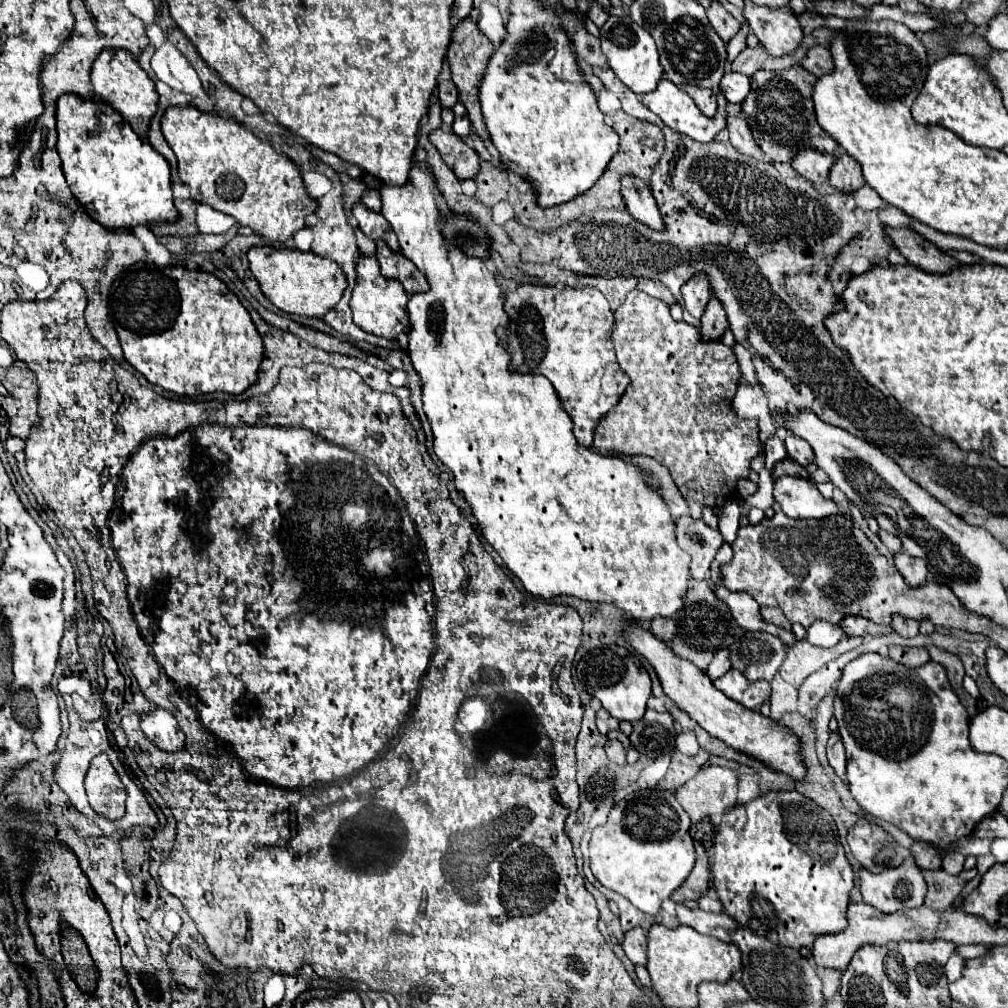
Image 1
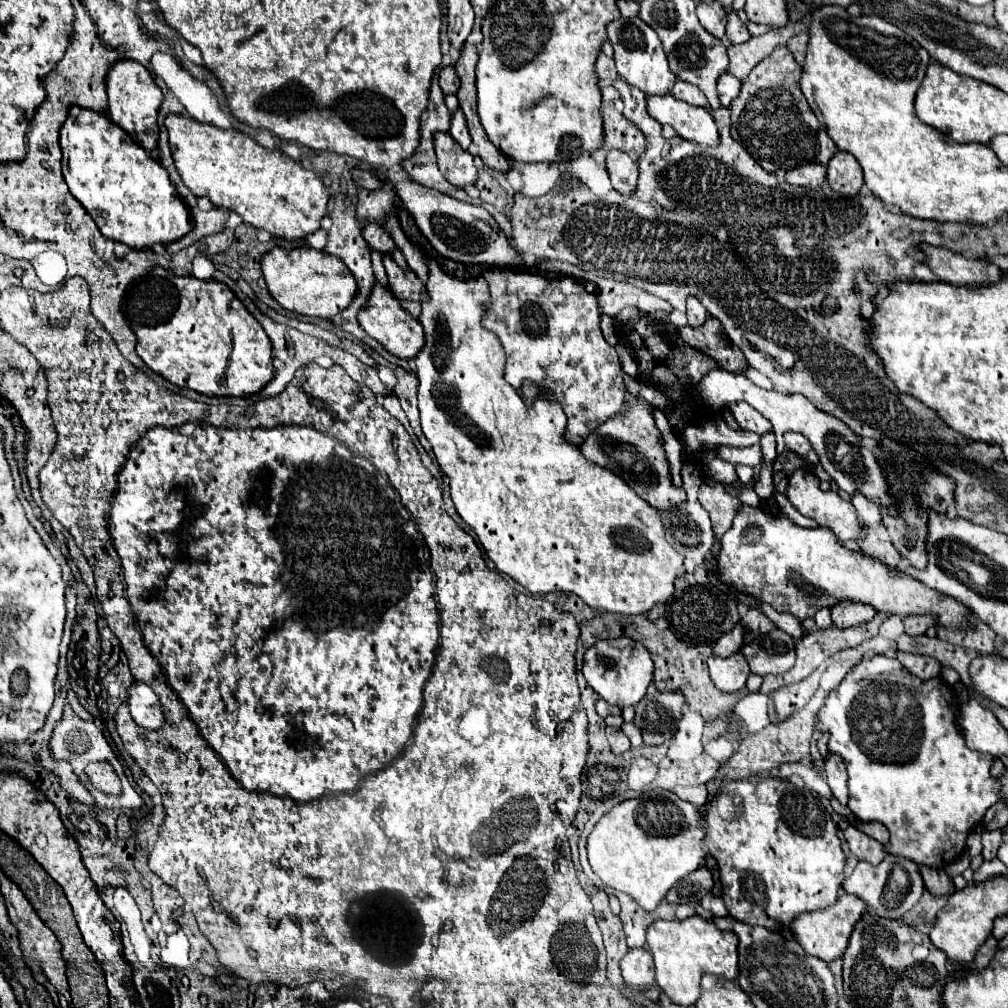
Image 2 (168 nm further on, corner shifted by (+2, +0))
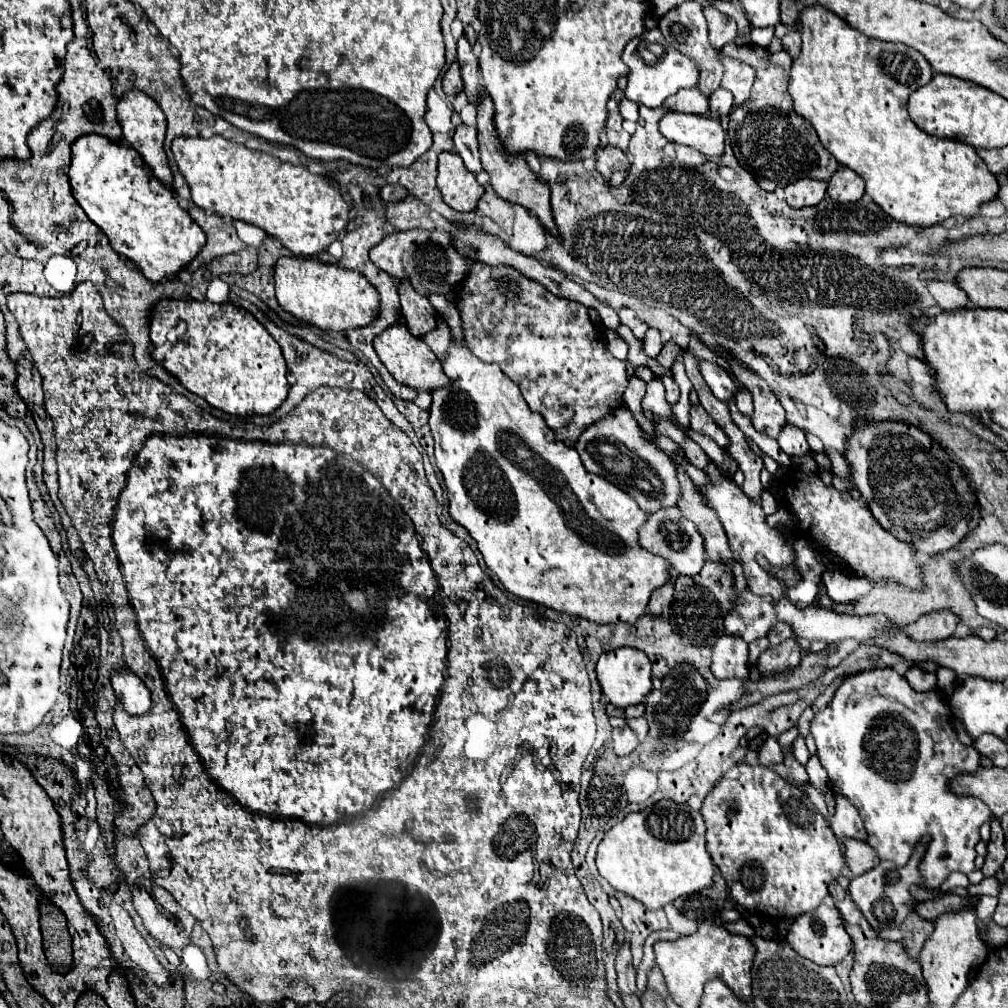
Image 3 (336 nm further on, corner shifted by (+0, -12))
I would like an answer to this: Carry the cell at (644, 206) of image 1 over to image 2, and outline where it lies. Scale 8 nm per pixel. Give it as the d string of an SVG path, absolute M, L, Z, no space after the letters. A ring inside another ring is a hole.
M609 151L605 165L613 189L623 195L633 193L637 183L637 163L623 151Z

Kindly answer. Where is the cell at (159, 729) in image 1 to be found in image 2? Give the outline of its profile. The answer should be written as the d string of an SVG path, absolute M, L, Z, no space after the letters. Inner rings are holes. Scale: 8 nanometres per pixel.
M135 681L129 689L127 705L129 705L131 717L135 719L137 725L141 725L145 729L151 729L151 731L163 727L165 719L163 719L161 703L159 703L157 695L153 693L153 689L149 685Z

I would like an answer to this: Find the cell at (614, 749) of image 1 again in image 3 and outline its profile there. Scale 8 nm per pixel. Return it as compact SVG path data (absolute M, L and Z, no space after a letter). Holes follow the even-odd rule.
M625 727L625 729L613 729L613 745L615 745L615 755L625 757L639 743L637 743L637 737L633 735L633 731L629 727Z

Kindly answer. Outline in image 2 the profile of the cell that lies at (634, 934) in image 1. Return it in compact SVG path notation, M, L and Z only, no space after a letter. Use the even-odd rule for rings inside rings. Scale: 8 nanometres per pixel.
M629 949L629 953L621 959L621 971L623 979L639 991L655 985L653 957L645 949Z

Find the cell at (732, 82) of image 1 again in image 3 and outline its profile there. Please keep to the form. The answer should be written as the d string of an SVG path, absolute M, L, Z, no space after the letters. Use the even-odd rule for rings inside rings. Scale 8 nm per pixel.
M719 87L709 97L709 105L711 105L711 117L713 119L721 119L721 117L729 115L731 109L733 109L733 95L727 89Z

